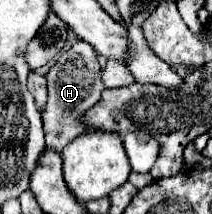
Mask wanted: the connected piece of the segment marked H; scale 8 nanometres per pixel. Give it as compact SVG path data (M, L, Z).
M79 40L57 58L55 66L47 72L45 78L47 78L47 92L49 92L47 104L41 110L45 144L47 148L61 152L79 134L89 130L85 128L85 122L81 120L81 116L99 102L99 96L105 90L103 80L101 80L101 66L97 60L97 52L87 42Z

